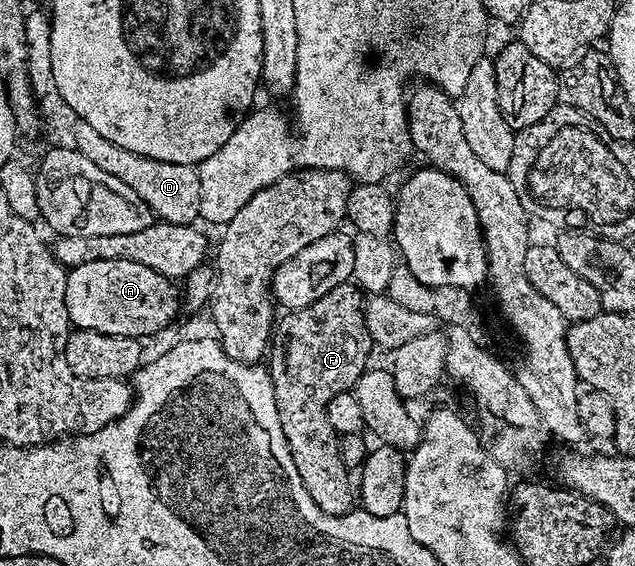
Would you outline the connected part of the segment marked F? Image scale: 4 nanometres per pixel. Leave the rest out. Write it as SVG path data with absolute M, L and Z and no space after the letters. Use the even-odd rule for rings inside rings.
M343 283L326 293L320 300L305 308L282 313L274 323L269 343L269 373L271 387L277 404L277 416L281 420L281 432L289 462L293 472L309 492L313 504L325 514L345 514L349 509L347 503L347 476L349 469L342 462L340 454L340 435L327 418L327 405L338 393L350 391L368 369L367 357L373 351L373 339L367 331L364 320L364 297L359 286Z

